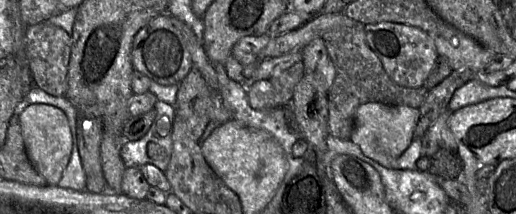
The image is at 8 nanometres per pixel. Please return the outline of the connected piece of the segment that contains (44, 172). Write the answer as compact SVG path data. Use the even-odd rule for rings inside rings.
M29 104L20 108L19 121L31 163L49 185L57 186L72 153L72 135L66 114L49 104Z

